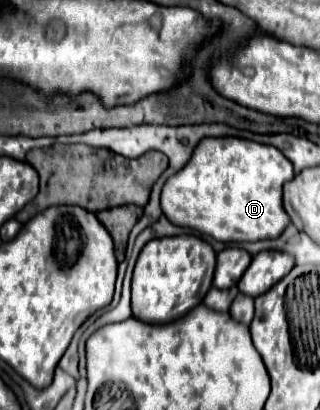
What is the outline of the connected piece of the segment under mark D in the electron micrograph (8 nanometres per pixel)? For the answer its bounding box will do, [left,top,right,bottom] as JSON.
[161,137,295,243]

